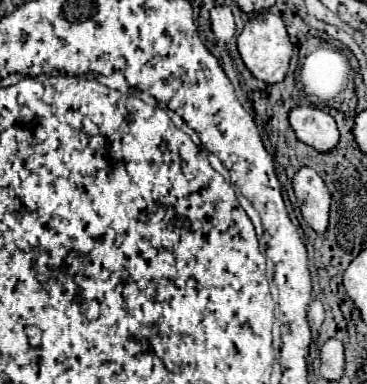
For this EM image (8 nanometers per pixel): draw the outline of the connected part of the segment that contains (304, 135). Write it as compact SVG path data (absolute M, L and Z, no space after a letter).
M294 107L288 119L296 137L316 151L324 153L338 145L338 129L330 113L318 107Z

